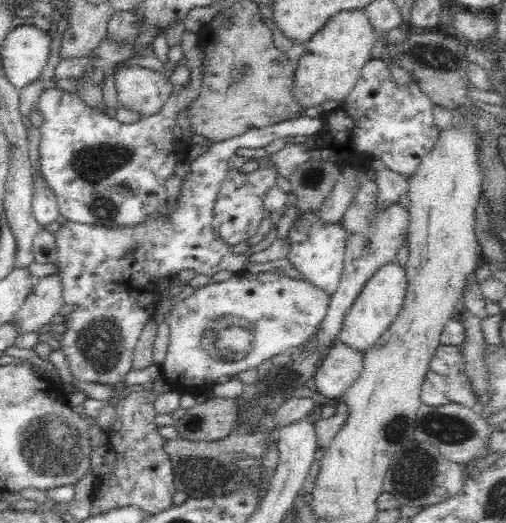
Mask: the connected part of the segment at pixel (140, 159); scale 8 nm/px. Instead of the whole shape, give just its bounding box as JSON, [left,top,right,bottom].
[36,30,204,226]

